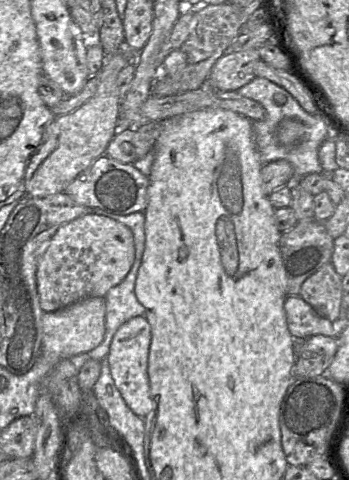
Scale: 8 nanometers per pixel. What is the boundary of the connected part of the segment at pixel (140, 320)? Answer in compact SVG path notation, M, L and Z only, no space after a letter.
M136 316L119 327L113 336L106 356L114 383L127 406L139 417L145 418L153 408L149 377L148 356L151 326L145 316Z

